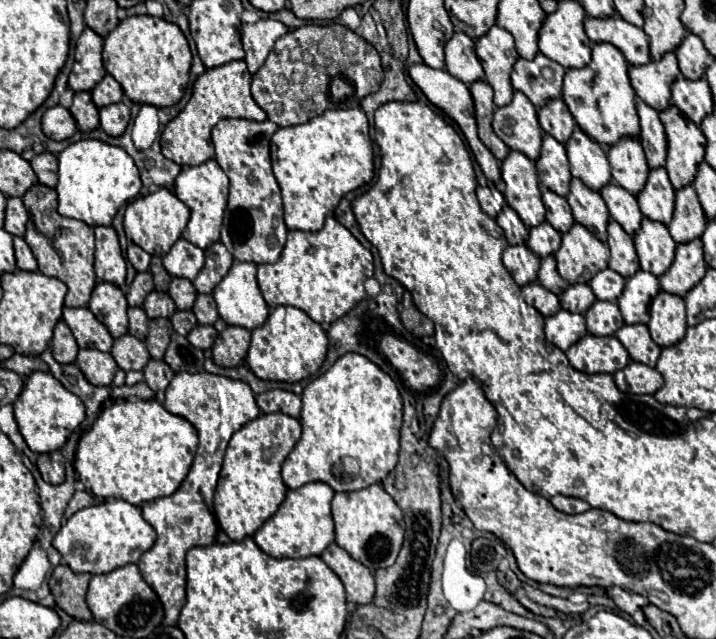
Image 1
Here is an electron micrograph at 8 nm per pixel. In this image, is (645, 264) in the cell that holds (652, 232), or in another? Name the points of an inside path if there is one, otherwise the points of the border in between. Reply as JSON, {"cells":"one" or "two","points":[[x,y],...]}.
{"cells":"one","points":[[655,254],[644,259]]}

